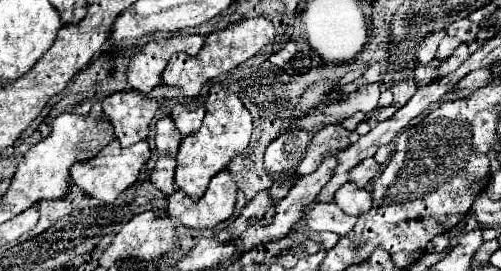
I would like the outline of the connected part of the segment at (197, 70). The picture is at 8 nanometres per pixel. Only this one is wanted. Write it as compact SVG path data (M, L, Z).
M255 17L255 19L247 19L247 21L239 21L223 31L215 31L211 35L207 35L203 49L199 51L199 55L195 57L187 57L187 55L173 55L161 75L161 83L163 85L171 85L181 89L185 101L191 101L195 97L199 97L199 91L203 89L203 85L223 73L229 73L231 69L235 69L239 63L255 57L265 45L273 43L275 39L275 29L271 25L271 21L267 21L265 17Z

